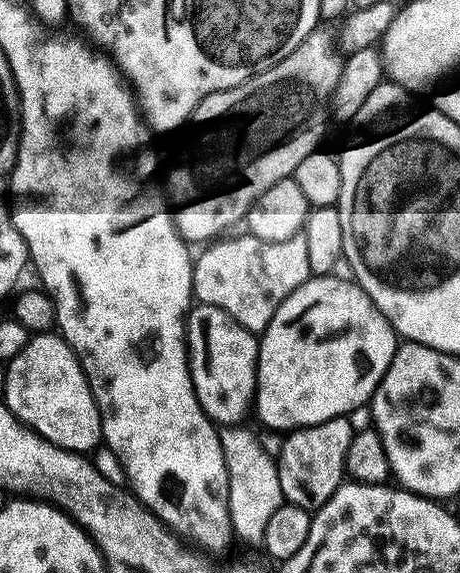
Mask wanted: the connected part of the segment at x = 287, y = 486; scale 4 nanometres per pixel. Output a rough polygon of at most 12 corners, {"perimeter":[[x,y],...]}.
{"perimeter":[[349,416],[285,434],[282,496],[316,511],[343,484]]}

